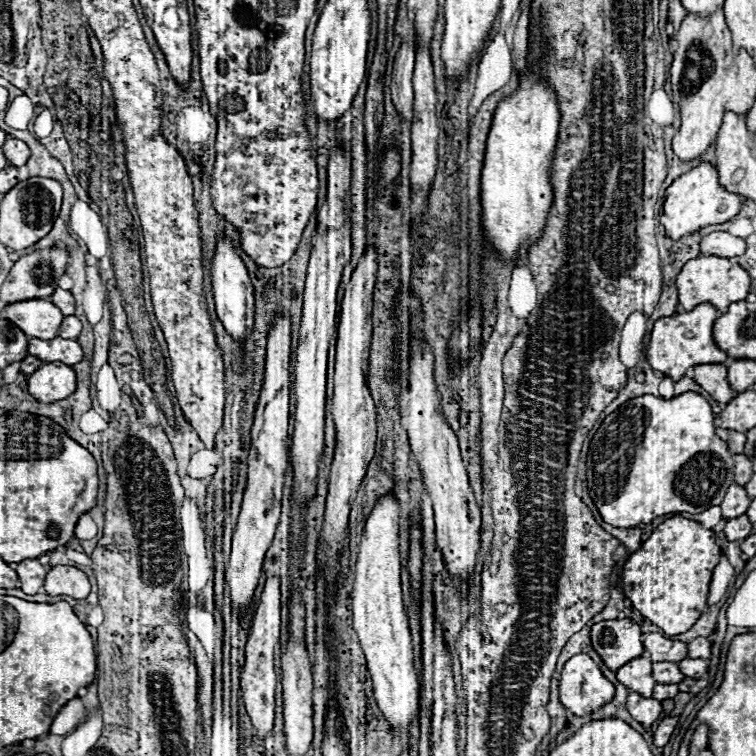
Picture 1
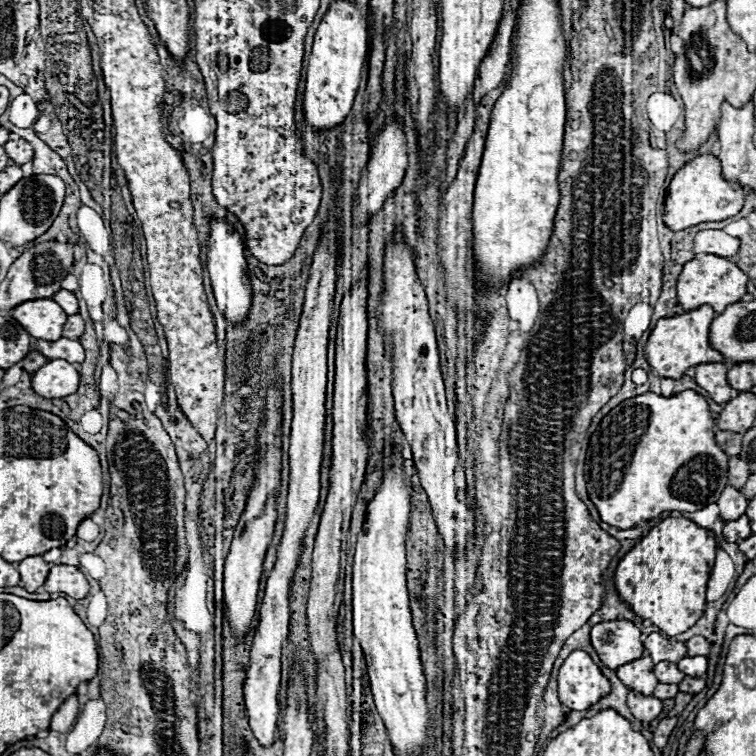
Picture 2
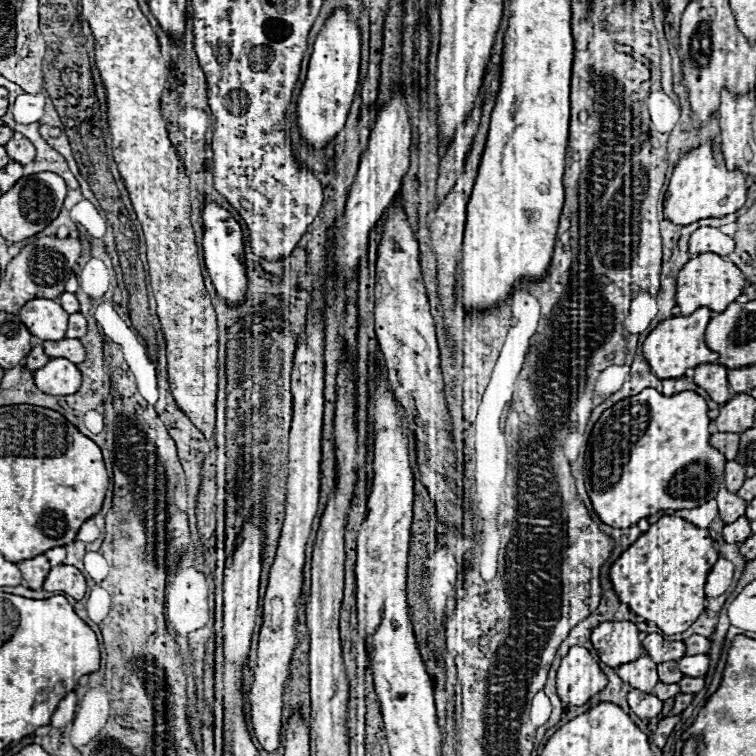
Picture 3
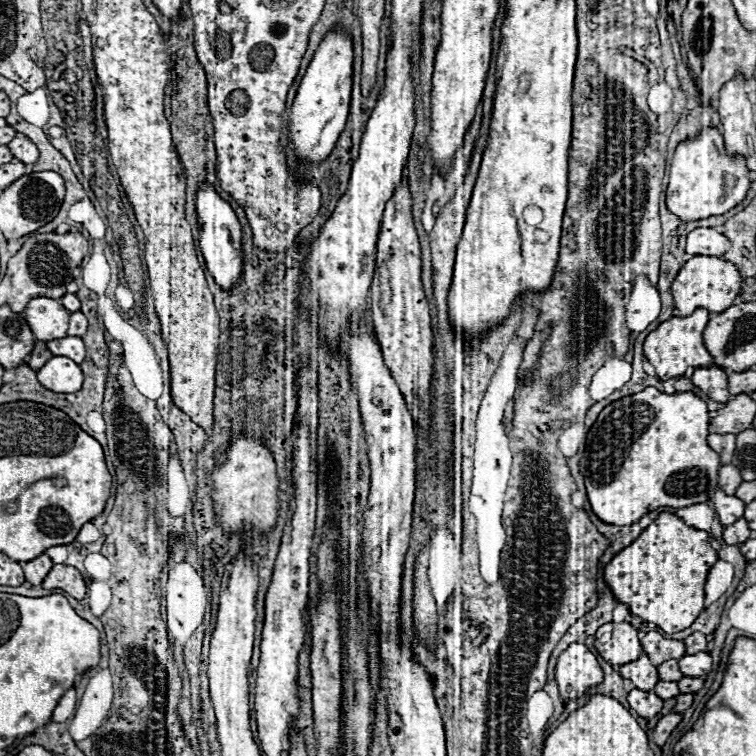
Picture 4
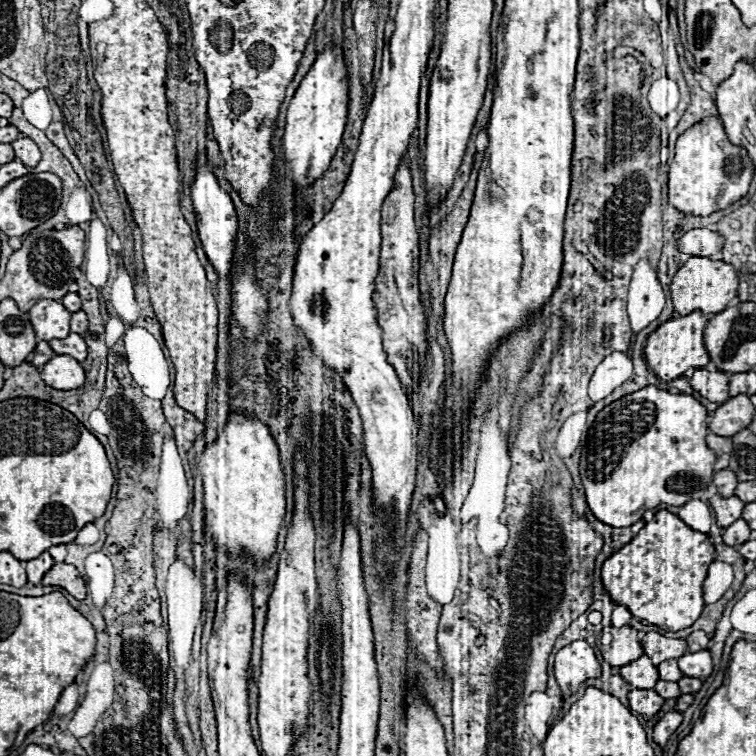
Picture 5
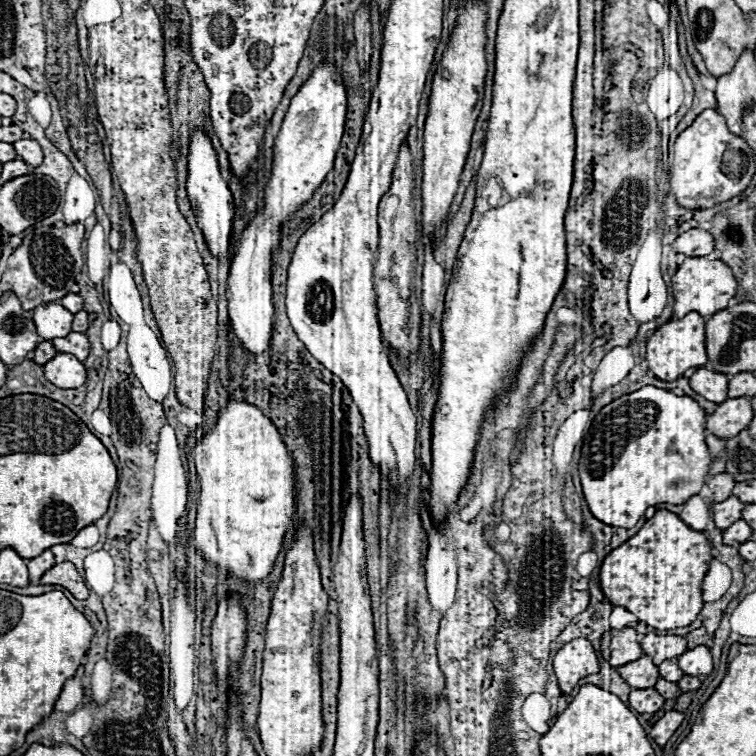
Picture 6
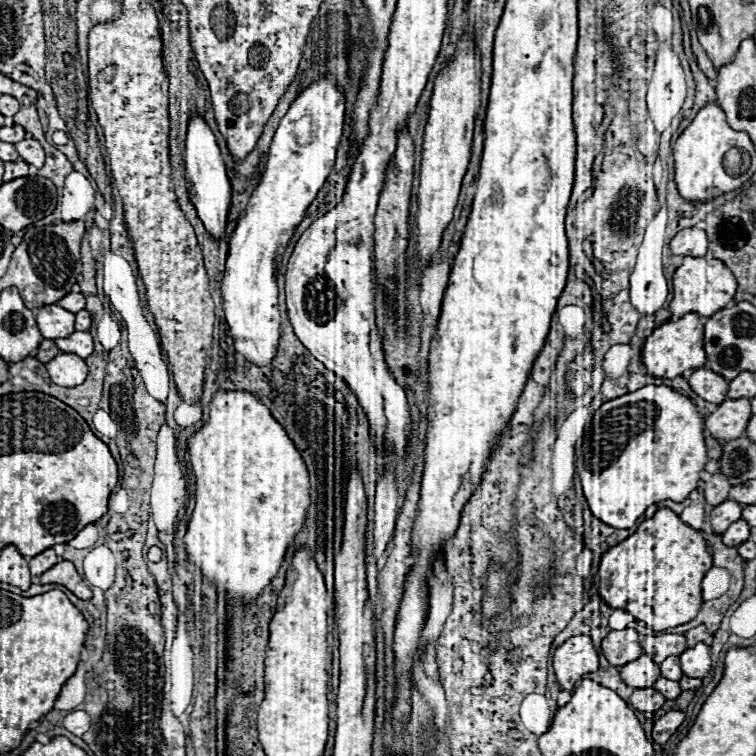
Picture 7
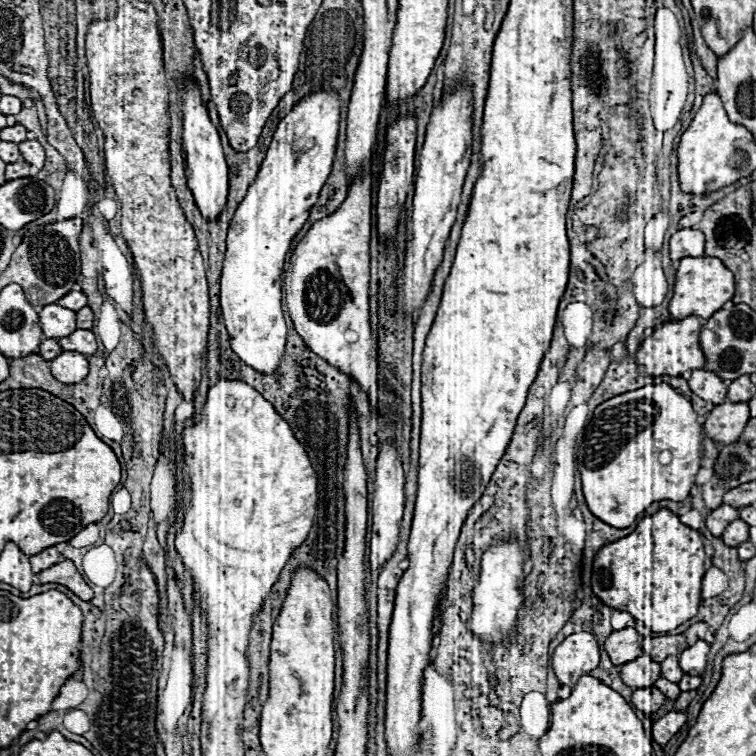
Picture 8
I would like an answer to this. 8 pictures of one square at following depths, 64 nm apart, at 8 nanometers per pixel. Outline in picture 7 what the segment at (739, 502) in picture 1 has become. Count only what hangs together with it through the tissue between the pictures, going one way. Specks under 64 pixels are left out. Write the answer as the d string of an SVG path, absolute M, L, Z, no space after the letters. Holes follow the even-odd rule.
M726 500L722 502L720 506L716 506L710 514L710 524L712 524L712 530L716 534L722 534L724 528L728 528L728 524L732 524L732 520L738 520L740 518L740 512L742 512L742 506L732 502L732 500Z

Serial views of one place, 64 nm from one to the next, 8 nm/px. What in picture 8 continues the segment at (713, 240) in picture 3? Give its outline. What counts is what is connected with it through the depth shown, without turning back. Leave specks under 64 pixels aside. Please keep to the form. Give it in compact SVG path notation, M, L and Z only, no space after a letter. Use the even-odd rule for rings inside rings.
M692 228L680 230L670 238L670 258L682 260L682 258L700 258L704 254L704 234Z

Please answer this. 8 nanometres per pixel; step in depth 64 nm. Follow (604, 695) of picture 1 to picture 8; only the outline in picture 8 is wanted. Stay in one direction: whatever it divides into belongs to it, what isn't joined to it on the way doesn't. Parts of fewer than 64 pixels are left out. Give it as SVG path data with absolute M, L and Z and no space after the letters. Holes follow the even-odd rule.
M592 632L570 634L554 650L554 656L552 656L556 678L566 686L576 684L576 680L584 672L590 672L592 668L596 668L598 662L600 662L600 646Z

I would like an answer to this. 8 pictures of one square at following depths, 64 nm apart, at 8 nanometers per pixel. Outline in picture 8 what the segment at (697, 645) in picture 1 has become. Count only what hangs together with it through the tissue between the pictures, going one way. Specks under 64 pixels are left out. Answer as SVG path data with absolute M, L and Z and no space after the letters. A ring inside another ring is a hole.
M696 622L696 624L692 624L692 626L684 632L684 636L686 636L688 644L694 644L696 640L702 640L702 638L706 636L706 632L708 632L708 626L706 626L704 622Z

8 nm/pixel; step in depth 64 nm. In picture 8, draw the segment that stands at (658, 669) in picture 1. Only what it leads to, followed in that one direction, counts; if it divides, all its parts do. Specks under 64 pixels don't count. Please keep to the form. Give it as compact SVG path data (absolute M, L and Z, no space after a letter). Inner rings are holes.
M668 656L668 658L662 662L662 676L664 676L666 680L680 682L680 676L684 676L684 672L680 670L676 656Z

